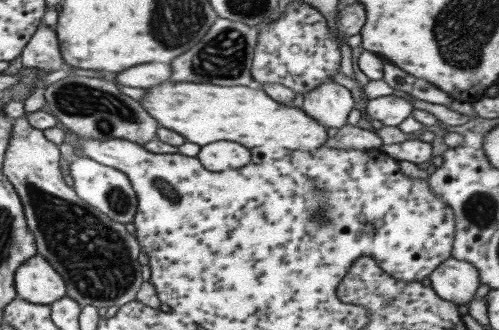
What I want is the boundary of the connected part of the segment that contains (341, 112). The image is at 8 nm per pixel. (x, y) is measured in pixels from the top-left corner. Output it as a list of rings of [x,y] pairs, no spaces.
[[[327,80],[303,95],[301,109],[319,124],[340,129],[346,123],[353,103],[353,97],[345,87]]]

